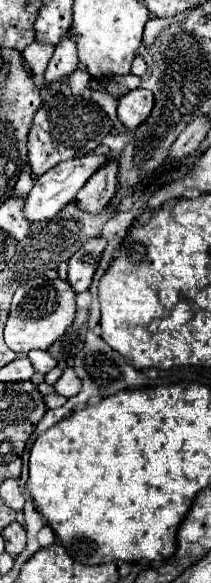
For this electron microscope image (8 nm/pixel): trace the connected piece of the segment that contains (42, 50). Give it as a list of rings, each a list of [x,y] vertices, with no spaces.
[[[33,41],[33,43],[29,43],[29,45],[25,47],[25,51],[23,51],[23,55],[27,57],[27,63],[29,63],[29,65],[33,67],[33,71],[35,71],[35,87],[37,87],[39,91],[47,89],[45,79],[43,79],[43,73],[45,73],[45,69],[47,69],[47,63],[49,63],[53,51],[55,51],[55,47],[53,47],[53,45],[47,45],[47,43],[43,43],[43,41]]]

